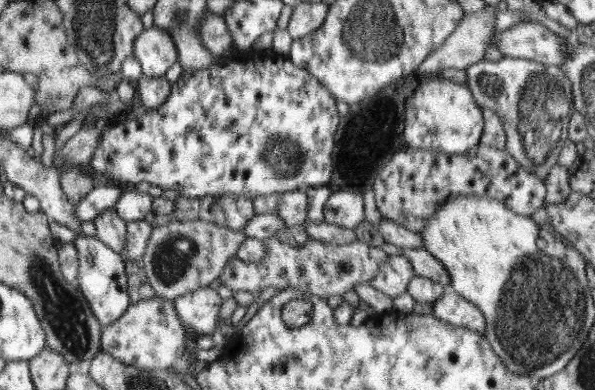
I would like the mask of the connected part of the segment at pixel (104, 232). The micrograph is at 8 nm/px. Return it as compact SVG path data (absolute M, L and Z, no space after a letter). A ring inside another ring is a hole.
M113 208L101 212L94 220L96 238L122 254L127 241L127 222Z

